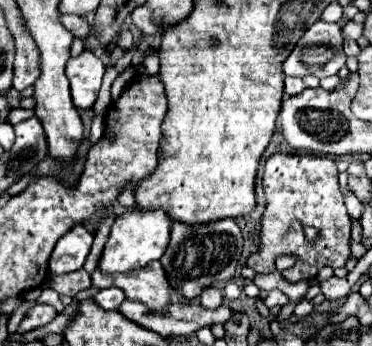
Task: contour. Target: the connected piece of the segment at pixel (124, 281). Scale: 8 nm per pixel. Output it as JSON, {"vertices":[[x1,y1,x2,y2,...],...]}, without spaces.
{"vertices":[[151,262,143,270,133,270,127,274,99,274,95,270,91,274,91,282,95,288,115,286,125,292,125,296,133,302,145,304,149,310,165,310,171,304,169,292,173,290,161,262]]}

